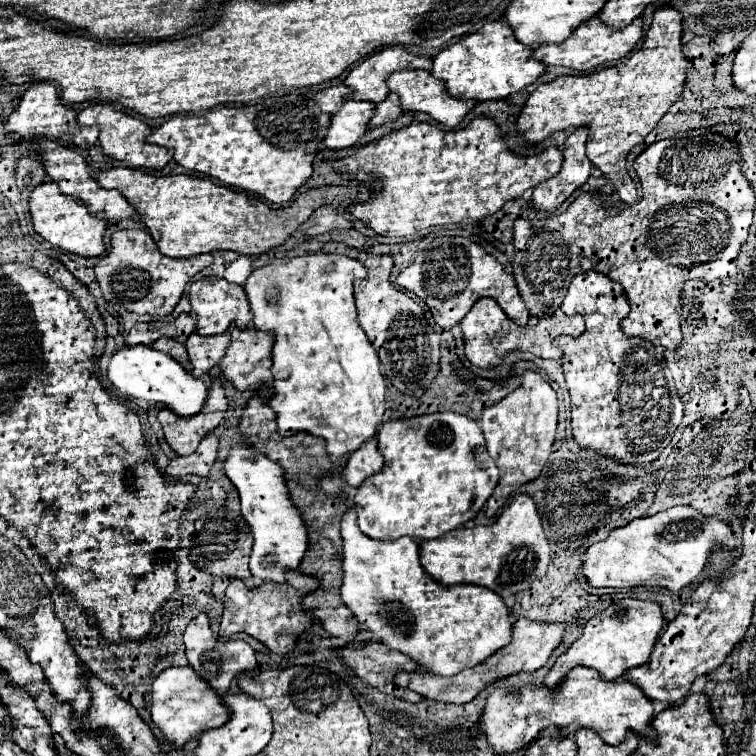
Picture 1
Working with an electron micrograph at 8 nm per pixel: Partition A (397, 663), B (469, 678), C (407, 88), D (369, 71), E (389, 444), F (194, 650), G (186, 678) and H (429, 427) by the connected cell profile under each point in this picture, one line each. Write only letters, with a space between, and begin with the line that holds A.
A
B
C
D
E H
F
G

